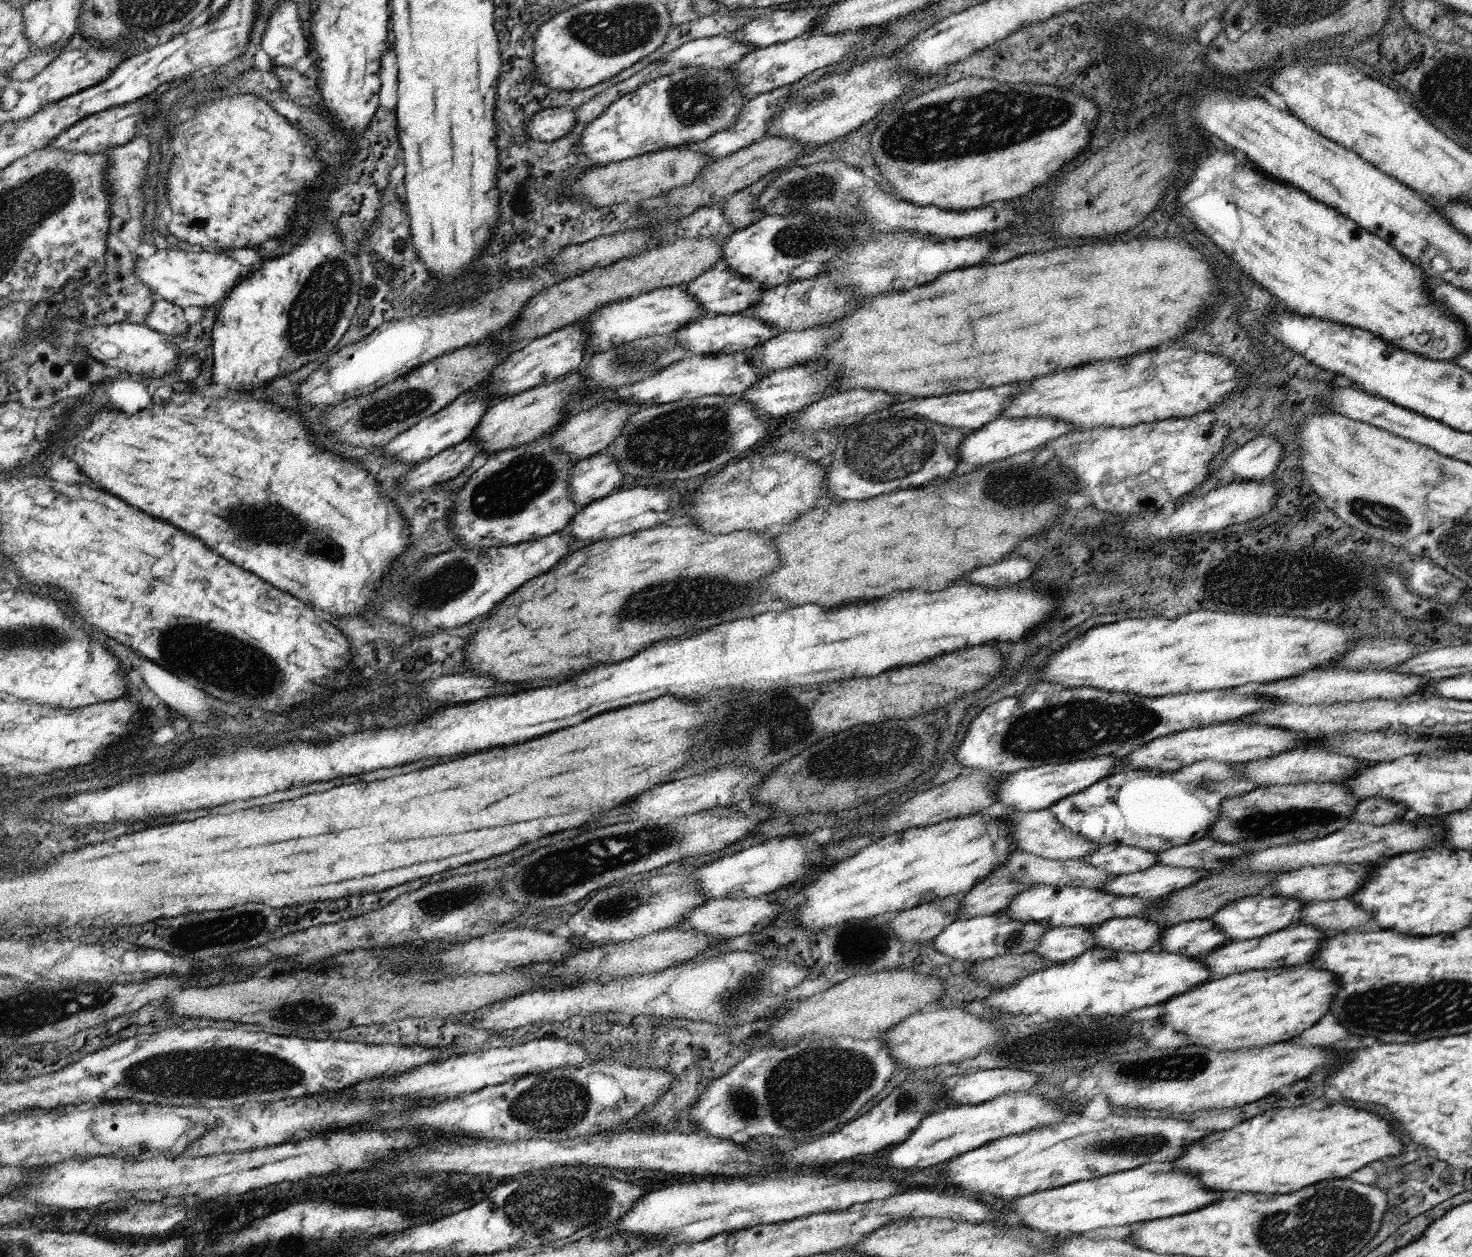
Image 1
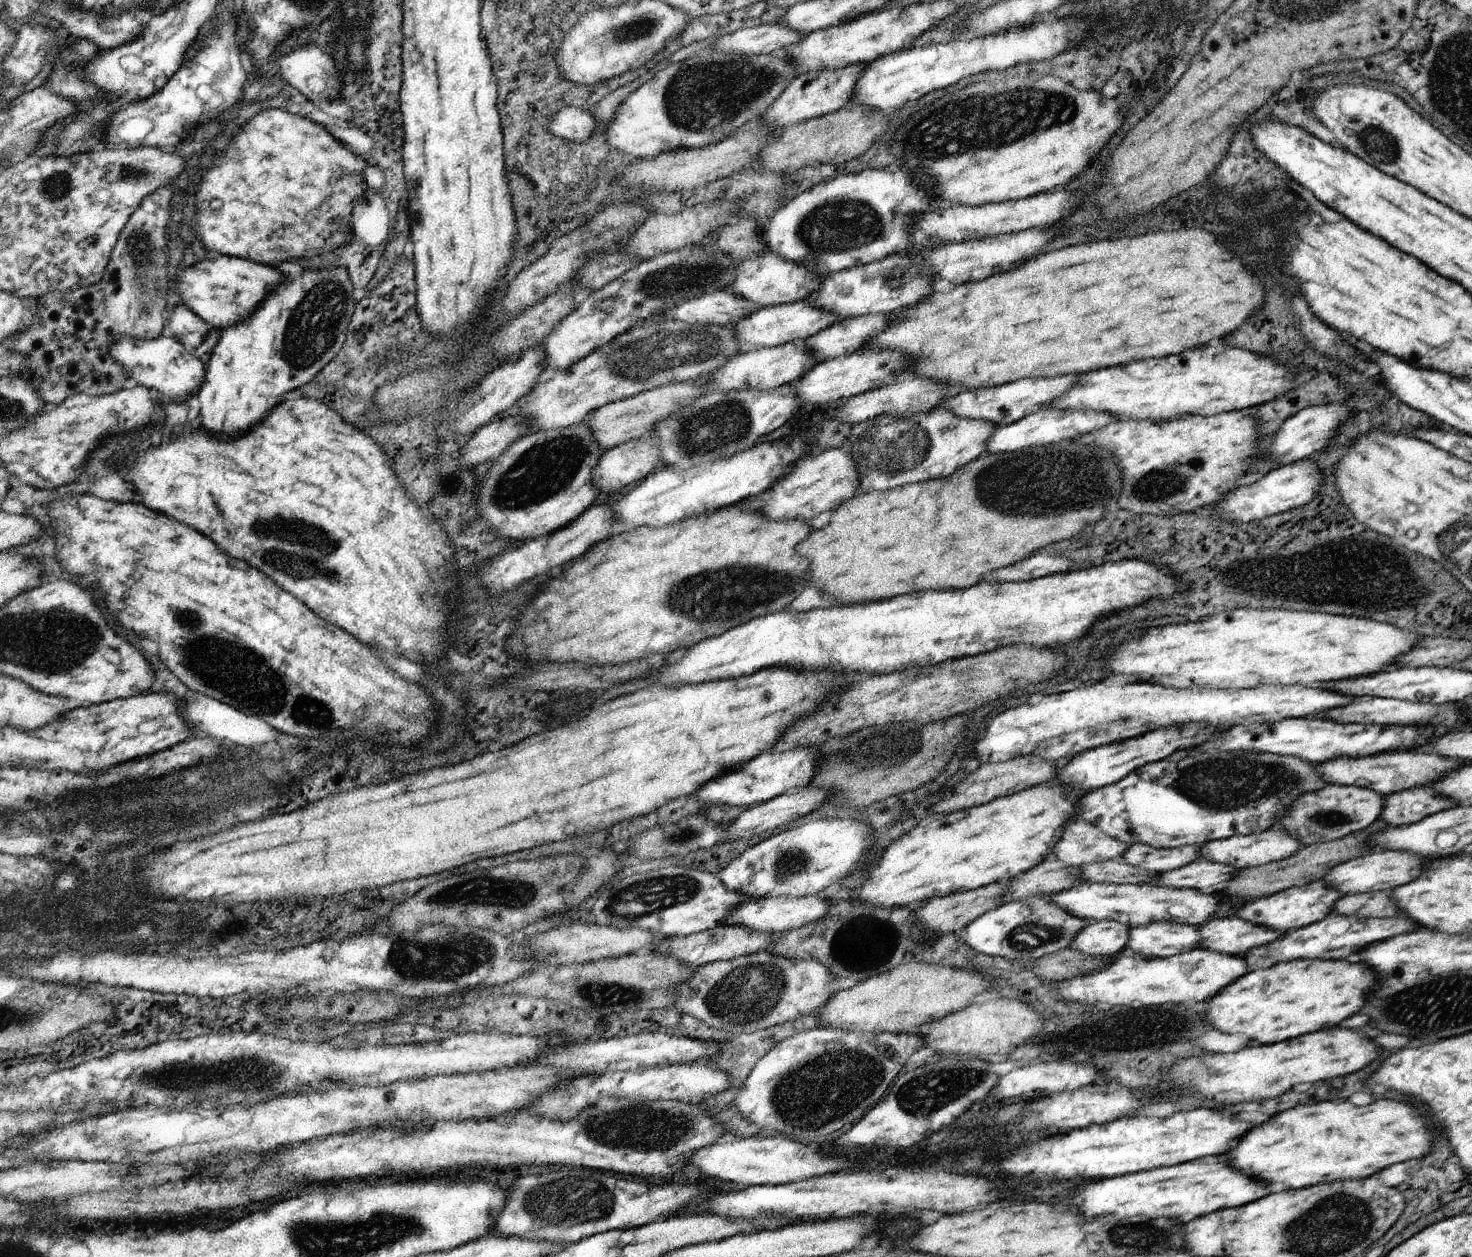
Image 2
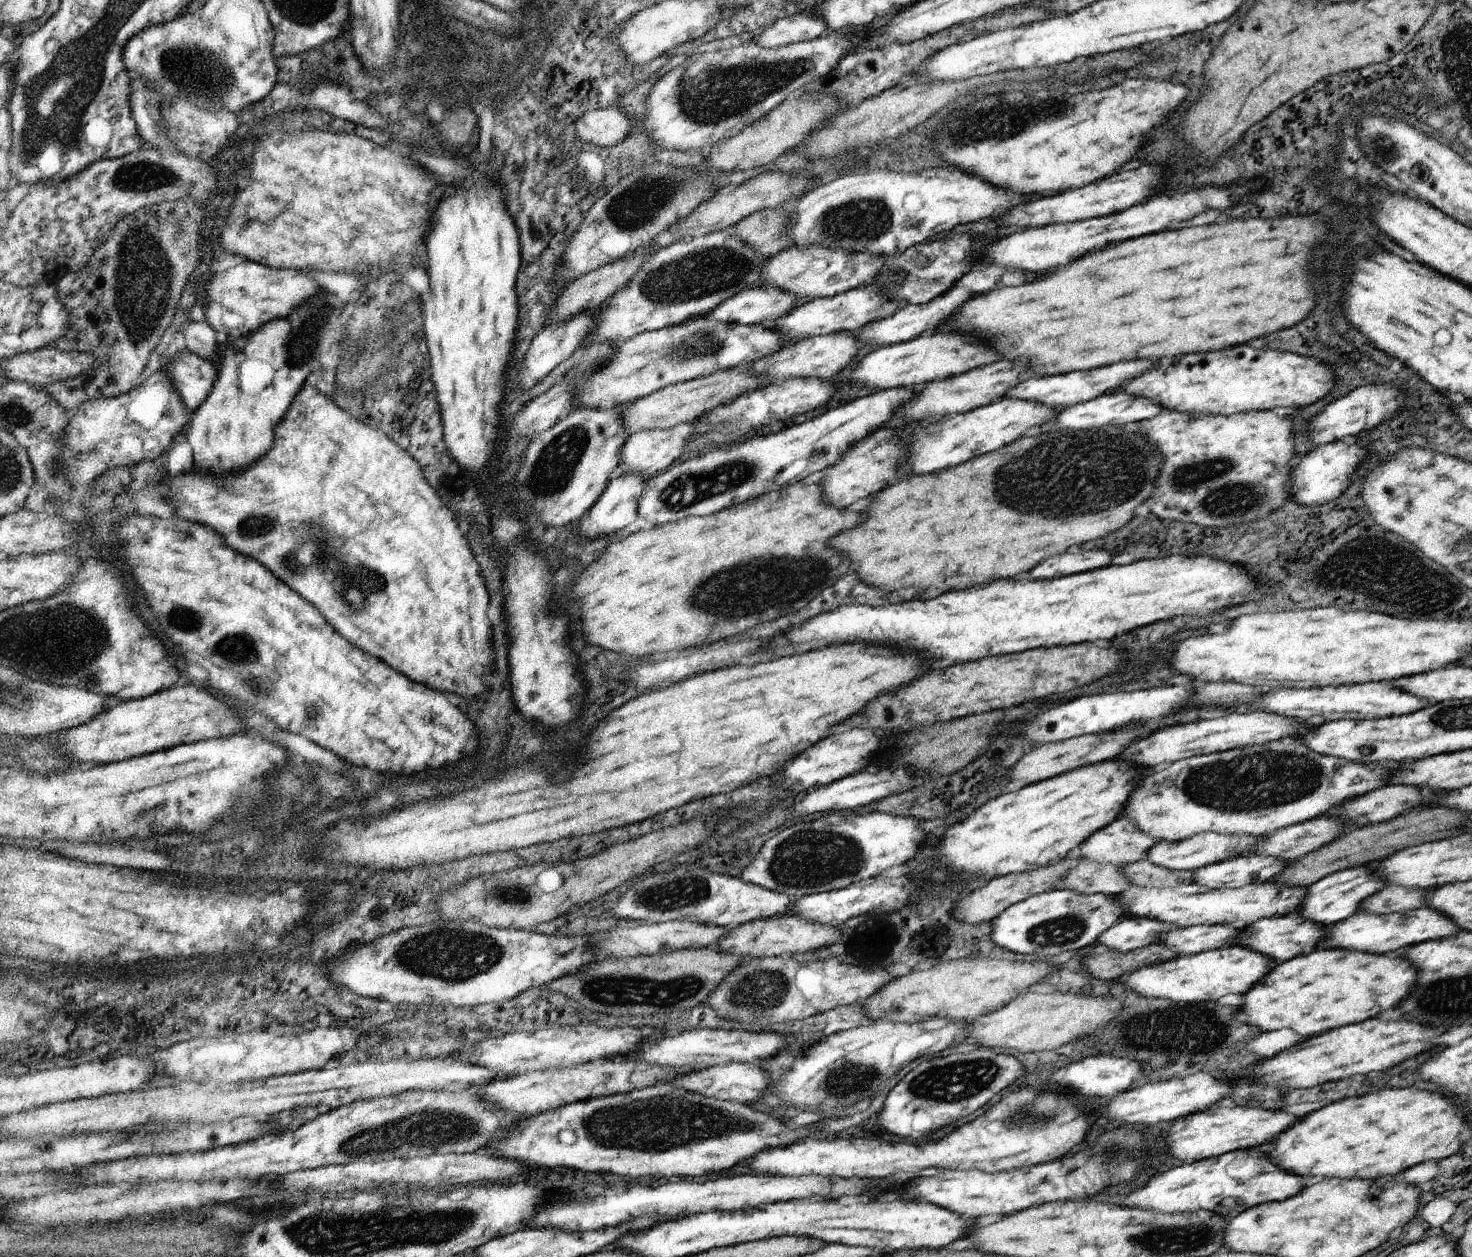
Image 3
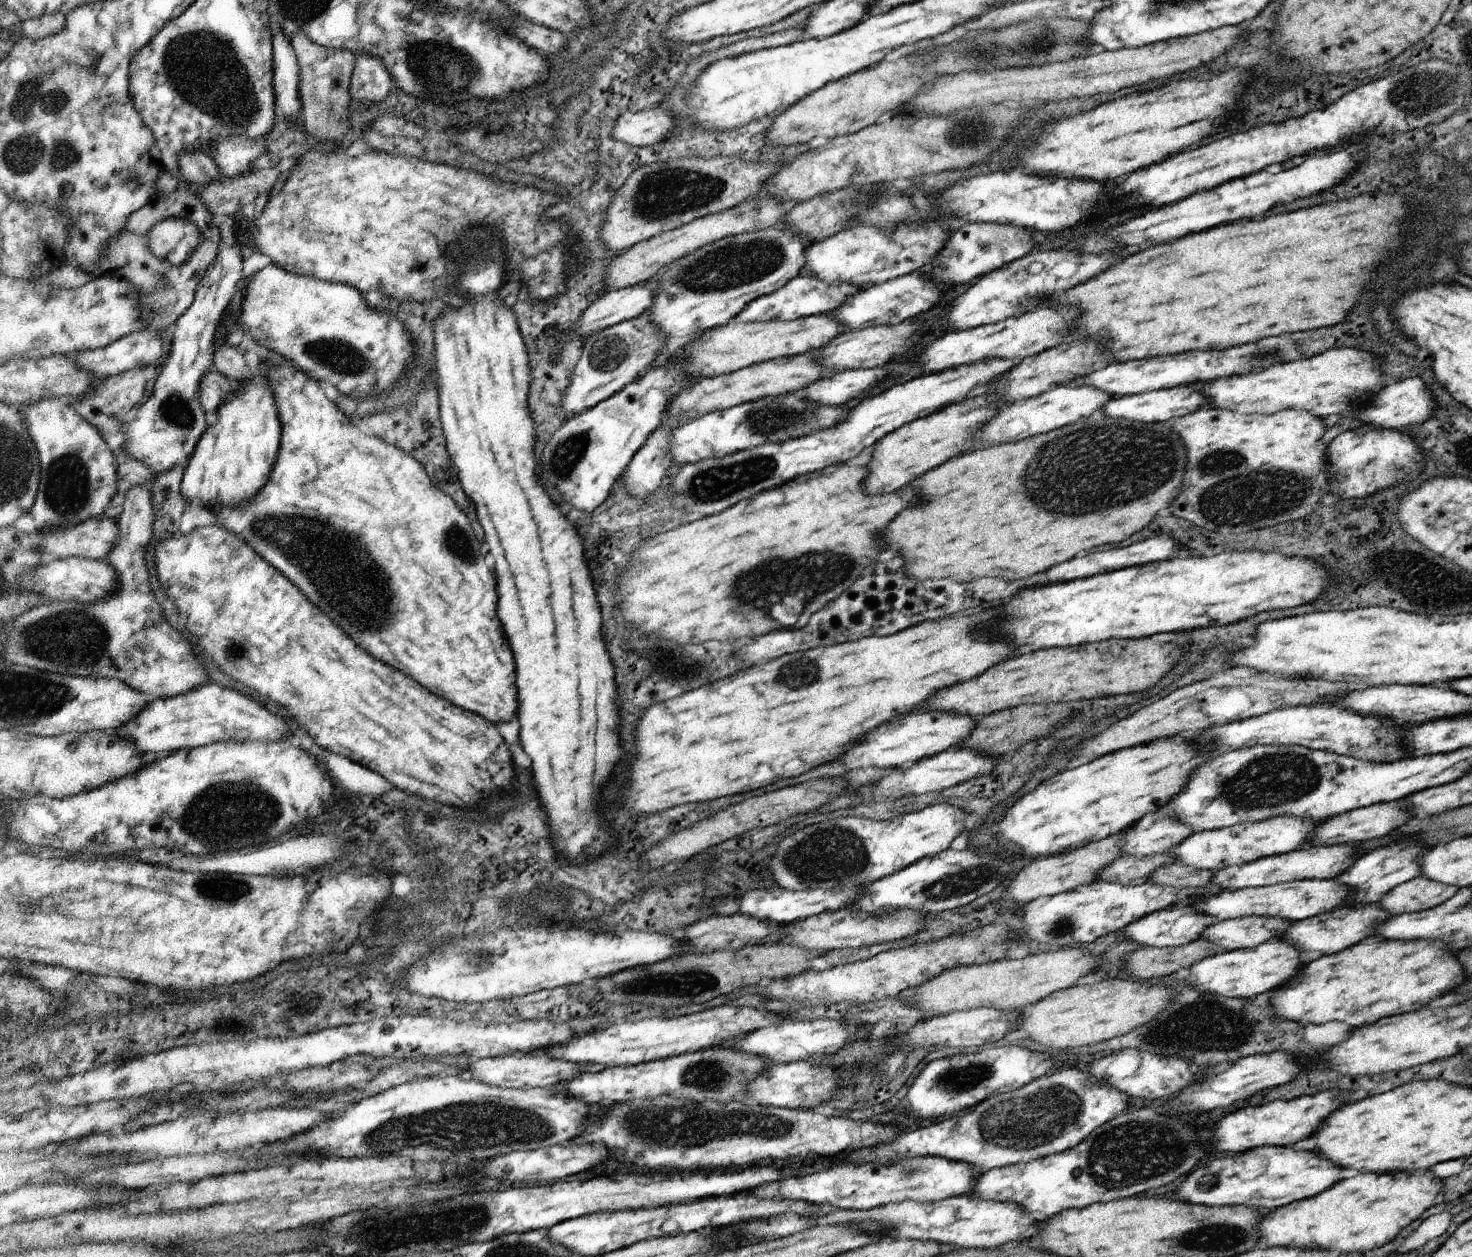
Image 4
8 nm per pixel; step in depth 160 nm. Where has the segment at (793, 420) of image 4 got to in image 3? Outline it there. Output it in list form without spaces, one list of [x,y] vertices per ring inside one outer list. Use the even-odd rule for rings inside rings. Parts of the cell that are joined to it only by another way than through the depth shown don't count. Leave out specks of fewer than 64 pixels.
[[[681,423],[668,429],[649,429],[629,434],[621,450],[621,462],[617,466],[618,473],[644,474],[650,478],[661,473],[671,464],[679,461],[686,452],[688,443],[694,438],[694,424]]]

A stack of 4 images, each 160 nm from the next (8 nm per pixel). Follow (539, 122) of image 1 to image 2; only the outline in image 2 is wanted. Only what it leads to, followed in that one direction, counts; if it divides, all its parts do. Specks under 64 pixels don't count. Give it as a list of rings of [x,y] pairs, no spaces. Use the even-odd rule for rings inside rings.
[[[563,108],[553,116],[551,132],[555,132],[555,136],[565,140],[583,142],[595,132],[595,128],[602,129],[603,124],[595,121],[586,109]]]

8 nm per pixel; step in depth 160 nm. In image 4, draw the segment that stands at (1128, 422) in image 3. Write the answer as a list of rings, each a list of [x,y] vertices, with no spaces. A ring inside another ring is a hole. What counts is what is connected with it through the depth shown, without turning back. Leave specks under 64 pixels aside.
[[[1179,385],[1170,389],[1159,389],[1146,393],[1111,398],[1100,410],[1111,418],[1124,418],[1142,423],[1162,423],[1165,421],[1188,415],[1195,409],[1209,406],[1206,396],[1193,385]]]

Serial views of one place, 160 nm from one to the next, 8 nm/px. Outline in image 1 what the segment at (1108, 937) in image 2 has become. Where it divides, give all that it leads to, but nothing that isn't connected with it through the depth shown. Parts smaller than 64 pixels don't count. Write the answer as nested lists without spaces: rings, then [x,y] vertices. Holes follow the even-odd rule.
[[[1058,926],[1046,929],[1040,939],[1036,941],[1036,946],[1028,952],[1032,953],[1035,951],[1043,958],[1046,958],[1046,960],[1052,960],[1055,964],[1060,964],[1065,961],[1077,959],[1079,955],[1082,955],[1086,950],[1092,949],[1095,946],[1097,946],[1097,940],[1094,937],[1092,929]]]

